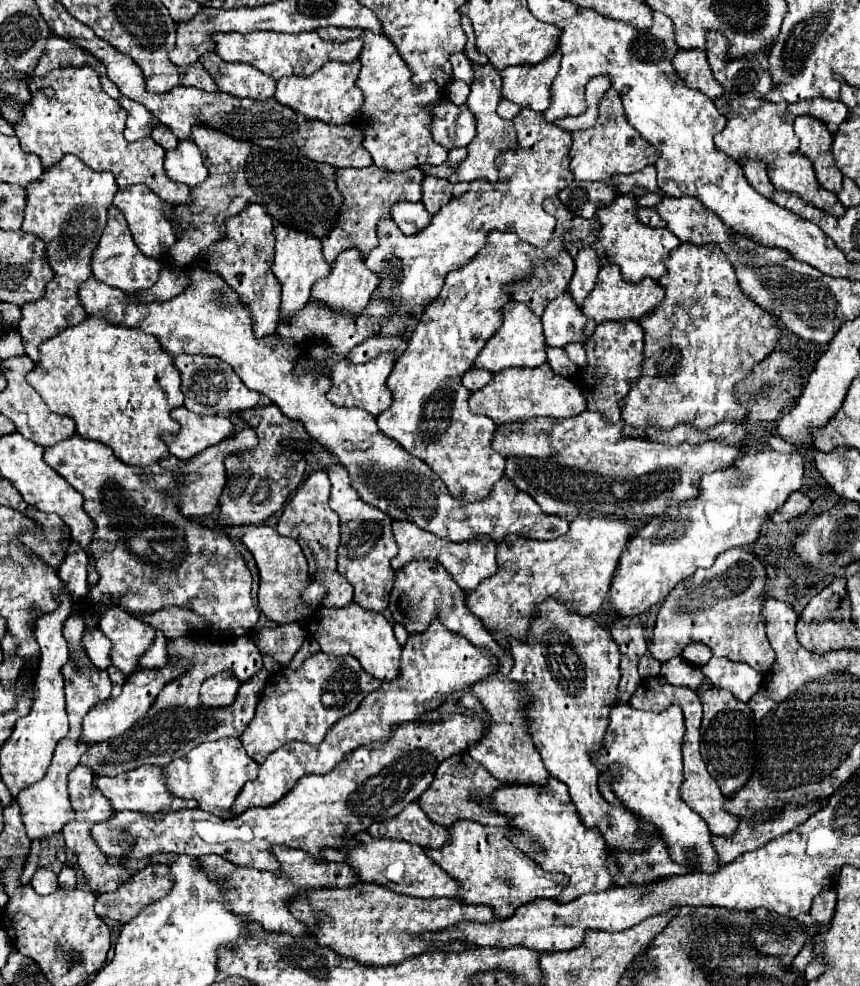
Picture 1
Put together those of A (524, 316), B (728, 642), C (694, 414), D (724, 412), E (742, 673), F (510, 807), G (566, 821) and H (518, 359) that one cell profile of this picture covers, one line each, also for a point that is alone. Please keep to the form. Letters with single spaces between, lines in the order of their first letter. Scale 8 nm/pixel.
A H
B
C D
E
F G

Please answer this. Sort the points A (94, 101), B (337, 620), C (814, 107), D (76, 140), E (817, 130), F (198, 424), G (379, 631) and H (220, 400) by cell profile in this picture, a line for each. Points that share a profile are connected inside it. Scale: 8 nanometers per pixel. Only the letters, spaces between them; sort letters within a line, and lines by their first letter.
A D
B G
C
E
F
H

